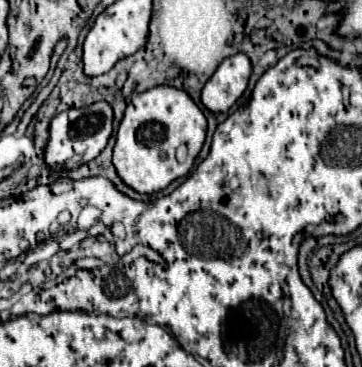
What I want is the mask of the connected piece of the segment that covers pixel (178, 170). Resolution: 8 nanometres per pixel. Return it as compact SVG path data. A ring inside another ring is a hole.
M158 85L158 87L152 87L144 93L138 93L126 107L126 113L124 113L124 119L118 127L118 135L116 135L116 145L114 145L114 167L118 171L118 175L122 177L122 181L132 187L134 191L138 193L156 193L156 191L162 191L166 189L174 179L178 177L184 177L190 167L194 165L194 159L198 157L202 145L204 145L204 139L206 139L206 115L202 113L202 109L192 101L192 97L182 91L182 89L176 89L176 87L168 87L168 85ZM180 145L186 145L188 147L188 157L184 163L180 163L176 159L176 149Z

